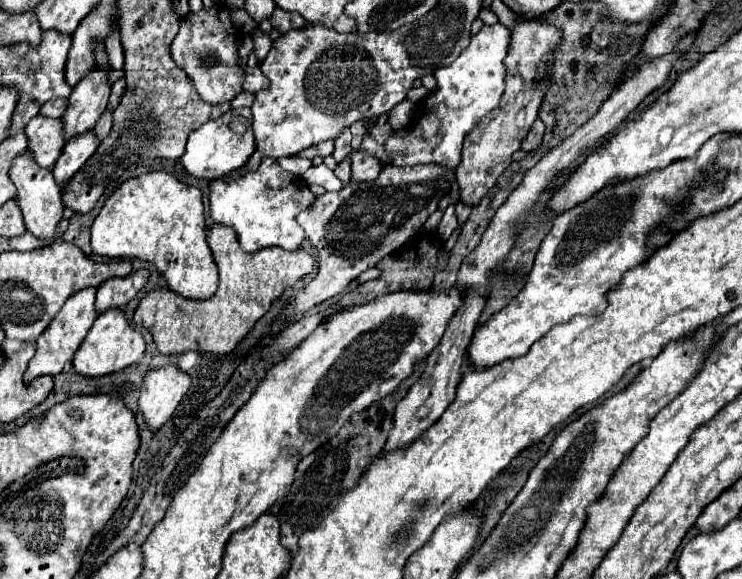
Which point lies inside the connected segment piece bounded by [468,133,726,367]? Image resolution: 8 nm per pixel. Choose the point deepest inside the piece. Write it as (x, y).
(588, 249)

